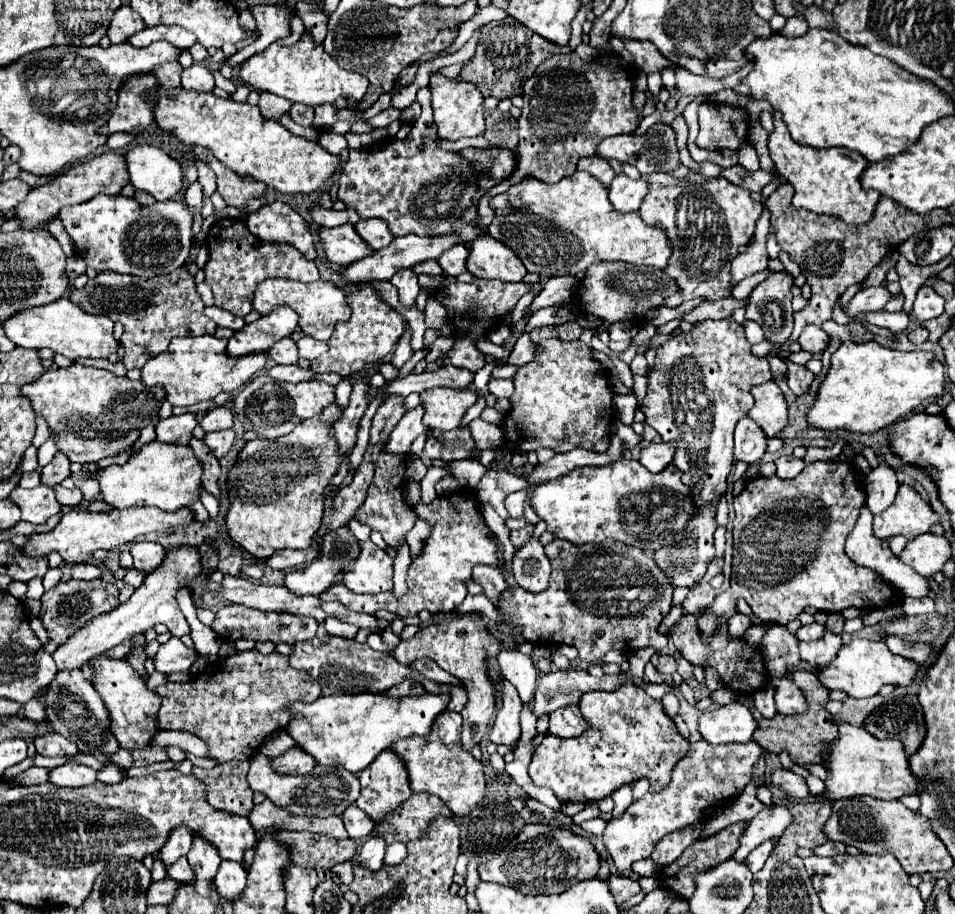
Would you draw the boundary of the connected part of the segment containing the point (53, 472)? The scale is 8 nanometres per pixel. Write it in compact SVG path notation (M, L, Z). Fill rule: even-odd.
M57 453L55 459L43 467L41 471L41 483L47 487L57 487L63 479L67 479L71 475L69 471L69 459L63 453Z

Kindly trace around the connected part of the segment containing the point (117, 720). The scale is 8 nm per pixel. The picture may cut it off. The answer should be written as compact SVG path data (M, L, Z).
M97 655L95 659L87 661L93 669L91 683L103 697L103 703L109 711L111 719L111 733L119 741L119 747L131 751L139 747L147 747L151 737L159 731L155 727L155 715L159 711L161 699L155 691L147 689L145 679L129 665L127 659L111 659L107 655Z

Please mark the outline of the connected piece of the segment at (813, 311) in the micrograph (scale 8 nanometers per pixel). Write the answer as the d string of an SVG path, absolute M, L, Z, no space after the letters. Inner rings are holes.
M783 181L779 189L765 199L765 203L771 211L771 233L777 237L779 247L789 253L791 261L801 267L807 283L811 285L809 305L801 311L795 311L795 329L791 335L791 341L795 341L805 325L821 325L823 321L831 319L837 297L843 295L849 285L863 283L869 271L879 265L887 253L895 251L903 241L925 229L929 225L929 215L915 215L901 203L881 197L869 223L847 225L841 223L837 217L795 209L791 197L793 187Z

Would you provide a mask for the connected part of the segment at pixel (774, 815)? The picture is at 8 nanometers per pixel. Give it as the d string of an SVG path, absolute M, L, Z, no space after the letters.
M783 803L763 809L751 821L747 821L743 835L739 837L739 849L733 855L733 859L741 863L757 845L761 845L767 839L779 837L785 831L785 827L789 827L789 823L791 815Z

